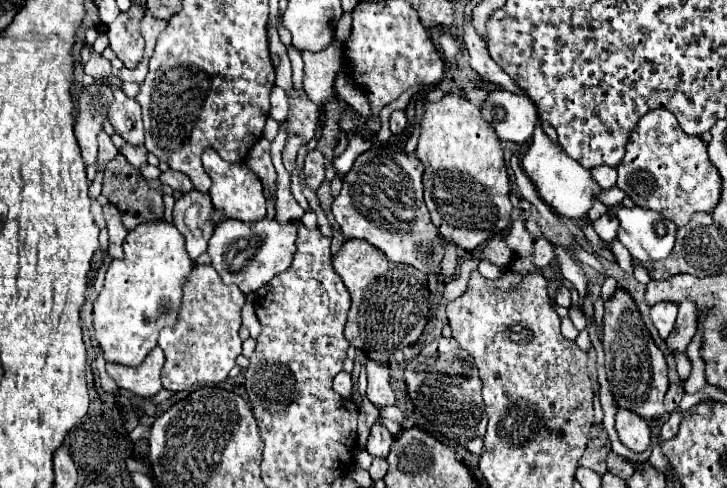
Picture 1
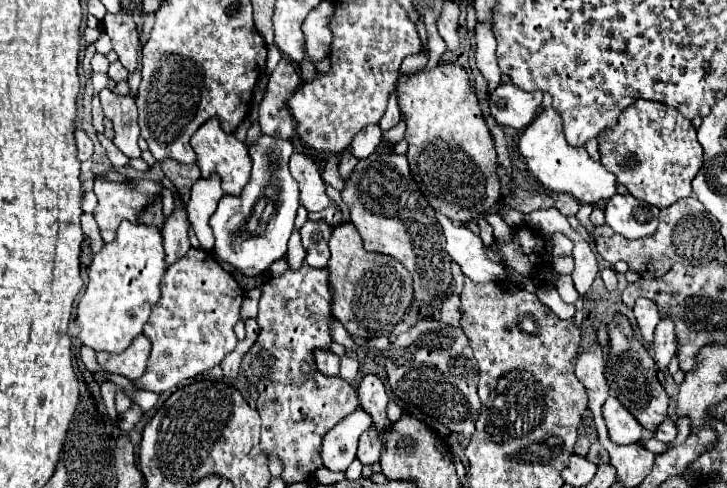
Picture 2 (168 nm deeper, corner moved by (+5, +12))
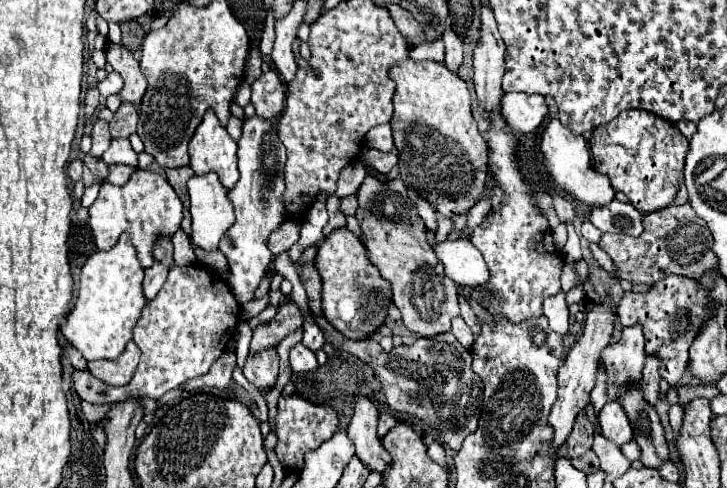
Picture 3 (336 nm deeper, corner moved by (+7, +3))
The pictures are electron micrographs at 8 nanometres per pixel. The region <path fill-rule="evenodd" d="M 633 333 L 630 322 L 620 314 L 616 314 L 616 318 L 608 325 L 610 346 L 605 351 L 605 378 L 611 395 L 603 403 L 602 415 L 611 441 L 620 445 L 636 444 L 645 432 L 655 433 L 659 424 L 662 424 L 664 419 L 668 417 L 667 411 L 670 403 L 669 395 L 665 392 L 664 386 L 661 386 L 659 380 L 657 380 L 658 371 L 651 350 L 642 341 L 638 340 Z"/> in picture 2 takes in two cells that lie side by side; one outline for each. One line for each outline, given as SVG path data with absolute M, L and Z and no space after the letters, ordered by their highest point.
M616 314L616 318L608 325L610 346L605 351L606 380L613 394L621 404L629 410L635 420L643 426L644 431L655 433L659 424L668 417L669 395L657 380L657 368L651 350L638 340L627 318Z
M613 394L603 403L602 415L614 444L636 444L645 433L643 426Z

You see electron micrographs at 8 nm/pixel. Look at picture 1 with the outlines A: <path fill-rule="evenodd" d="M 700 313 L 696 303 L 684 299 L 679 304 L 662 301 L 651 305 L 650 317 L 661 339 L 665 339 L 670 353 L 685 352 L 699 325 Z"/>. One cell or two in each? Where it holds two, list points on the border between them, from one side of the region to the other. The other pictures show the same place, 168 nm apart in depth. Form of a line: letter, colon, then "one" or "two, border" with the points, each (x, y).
A: two, border (679, 305), (676, 309), (676, 319), (673, 328), (665, 339)

